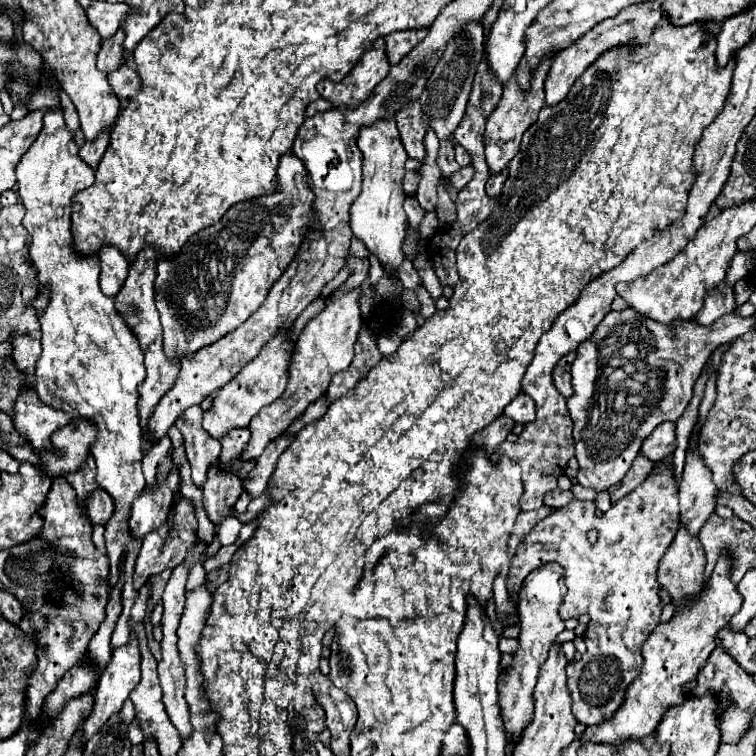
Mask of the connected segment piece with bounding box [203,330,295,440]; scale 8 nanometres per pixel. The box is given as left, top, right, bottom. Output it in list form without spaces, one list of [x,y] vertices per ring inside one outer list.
[[[287,330],[279,332],[271,342],[265,344],[265,348],[259,352],[259,356],[255,360],[251,360],[239,372],[237,378],[233,378],[229,384],[225,384],[221,388],[221,392],[213,400],[213,406],[203,416],[203,428],[211,438],[221,440],[221,436],[225,436],[225,432],[229,432],[233,428],[247,428],[251,418],[263,406],[271,404],[273,400],[277,400],[283,394],[285,384],[287,384],[287,368],[291,362],[293,348],[295,348],[295,344],[289,342],[289,332]]]

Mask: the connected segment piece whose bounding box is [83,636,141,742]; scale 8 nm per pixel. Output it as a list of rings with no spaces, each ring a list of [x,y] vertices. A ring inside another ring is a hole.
[[[133,636],[133,640],[121,648],[115,648],[113,650],[113,656],[111,656],[111,662],[107,664],[107,668],[103,670],[101,678],[97,680],[97,686],[95,686],[95,694],[93,694],[93,710],[89,714],[89,718],[85,720],[83,724],[83,742],[87,742],[95,732],[97,728],[101,728],[115,712],[121,710],[123,702],[127,700],[129,692],[137,686],[137,680],[141,676],[141,654],[139,654],[139,642],[137,638]]]

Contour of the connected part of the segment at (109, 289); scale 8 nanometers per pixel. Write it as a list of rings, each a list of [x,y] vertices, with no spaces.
[[[101,248],[99,260],[101,260],[101,276],[99,276],[101,290],[107,296],[115,296],[127,278],[129,260],[125,260],[125,256],[117,252],[117,248]]]

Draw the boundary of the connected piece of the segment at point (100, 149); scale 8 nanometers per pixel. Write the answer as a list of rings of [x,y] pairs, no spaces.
[[[103,132],[95,142],[87,142],[87,144],[79,150],[81,160],[83,160],[89,168],[95,170],[95,168],[99,166],[101,158],[103,158],[103,154],[105,154],[107,144],[109,144],[109,132]]]

